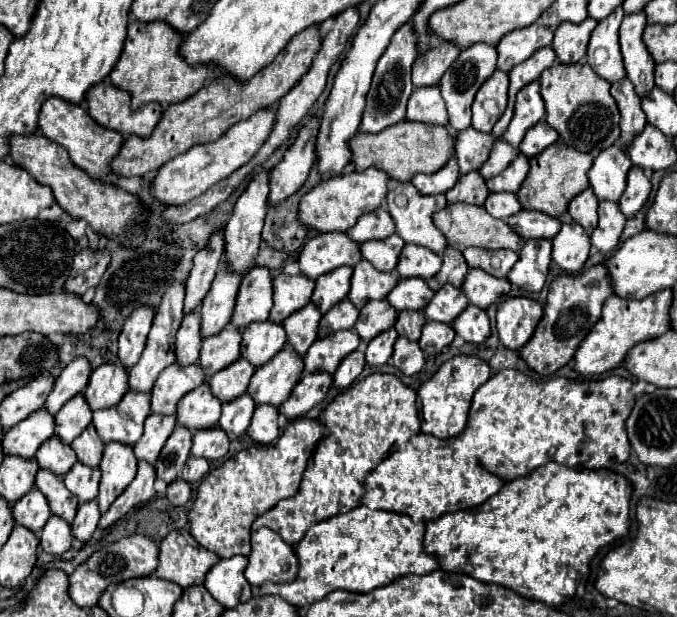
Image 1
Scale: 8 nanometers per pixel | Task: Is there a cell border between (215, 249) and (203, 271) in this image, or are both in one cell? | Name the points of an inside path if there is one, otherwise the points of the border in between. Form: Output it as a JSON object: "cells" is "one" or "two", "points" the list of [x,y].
{"cells":"one","points":[[209,262]]}

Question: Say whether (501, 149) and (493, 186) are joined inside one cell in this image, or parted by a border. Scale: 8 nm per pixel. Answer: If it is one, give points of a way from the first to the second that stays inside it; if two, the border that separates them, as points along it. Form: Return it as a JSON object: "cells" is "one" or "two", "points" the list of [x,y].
{"cells":"two","points":[[486,181],[490,180],[490,178],[494,178],[494,176],[498,176],[500,172],[503,172],[518,157],[519,153]]}

